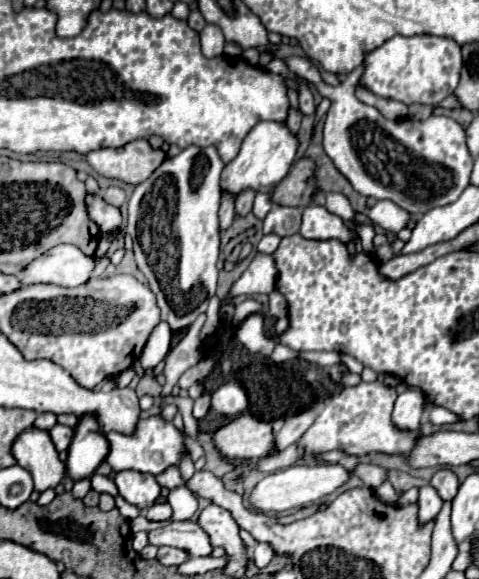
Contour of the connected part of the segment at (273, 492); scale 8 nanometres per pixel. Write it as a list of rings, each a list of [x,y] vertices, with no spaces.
[[[316,463],[316,465],[292,465],[286,469],[280,469],[276,473],[266,475],[256,483],[256,487],[250,493],[250,507],[258,513],[268,513],[268,515],[278,515],[284,511],[300,509],[310,503],[316,503],[324,499],[326,495],[334,493],[338,487],[342,487],[350,479],[348,469],[342,465],[332,465],[332,463]]]

